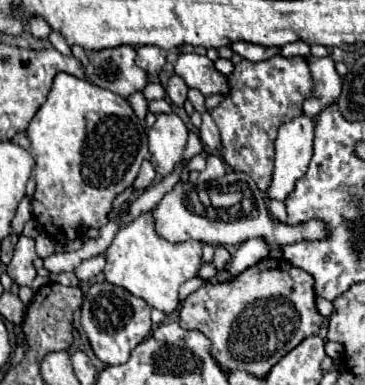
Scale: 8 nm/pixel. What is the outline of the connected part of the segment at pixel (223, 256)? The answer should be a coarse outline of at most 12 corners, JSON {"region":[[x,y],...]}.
{"region":[[216,247],[212,265],[216,271],[226,269],[230,253]]}

